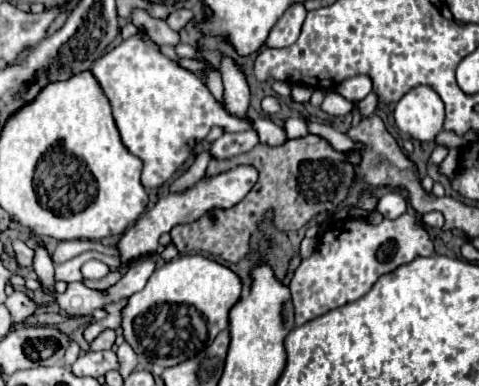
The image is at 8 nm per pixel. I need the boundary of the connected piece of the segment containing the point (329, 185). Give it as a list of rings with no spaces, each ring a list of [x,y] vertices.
[[[307,135],[307,137],[301,137],[301,139],[289,139],[285,145],[279,145],[279,147],[257,143],[251,151],[247,151],[243,155],[237,155],[237,157],[231,157],[231,159],[211,159],[211,163],[207,167],[207,175],[217,175],[217,173],[227,171],[227,169],[231,169],[235,165],[241,165],[241,163],[253,165],[253,167],[259,169],[259,181],[257,181],[255,189],[239,205],[235,205],[235,207],[227,209],[227,211],[215,211],[213,219],[211,217],[203,217],[199,221],[191,223],[191,225],[175,227],[171,231],[171,237],[173,237],[173,245],[179,249],[181,255],[187,253],[187,251],[203,251],[203,253],[211,253],[215,257],[221,257],[223,261],[237,263],[237,261],[241,261],[247,255],[247,251],[249,251],[249,237],[257,229],[259,217],[267,209],[275,211],[273,223],[277,227],[281,227],[285,231],[299,229],[309,219],[313,219],[317,213],[335,209],[347,197],[347,191],[349,191],[351,179],[353,179],[353,165],[349,165],[345,161],[345,153],[335,151],[325,139],[321,139],[317,135]]]

